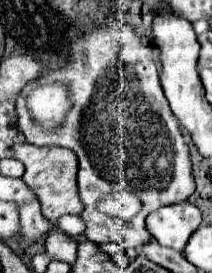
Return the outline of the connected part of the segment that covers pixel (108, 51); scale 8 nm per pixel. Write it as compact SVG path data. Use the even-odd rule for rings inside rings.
M111 16L107 18L105 28L93 30L83 38L71 42L71 60L67 66L51 70L43 74L39 80L27 84L17 100L17 114L19 114L17 124L31 144L65 146L77 154L79 158L77 184L79 184L81 202L85 206L81 212L81 220L85 222L85 238L95 244L99 238L99 242L117 242L123 248L141 248L147 240L151 240L145 228L147 214L161 206L183 202L195 192L187 144L181 136L179 122L169 110L169 102L159 84L159 74L153 62L153 54L155 54L153 48L141 44L141 38L123 20ZM41 82L63 82L71 90L73 106L67 112L63 126L57 126L55 130L39 130L39 126L31 122L31 114L27 114L27 94ZM107 216L119 221L119 226L113 224L109 226Z

